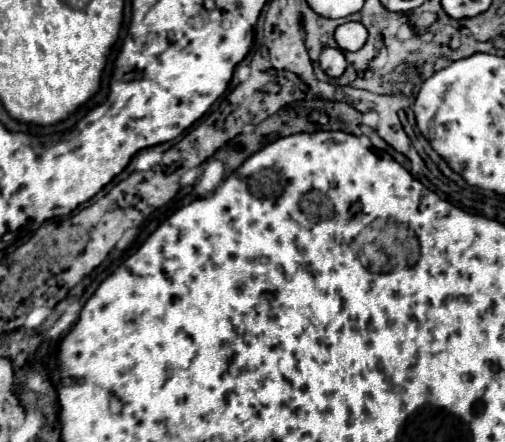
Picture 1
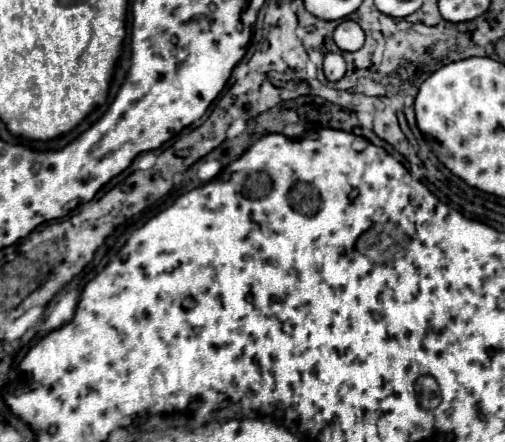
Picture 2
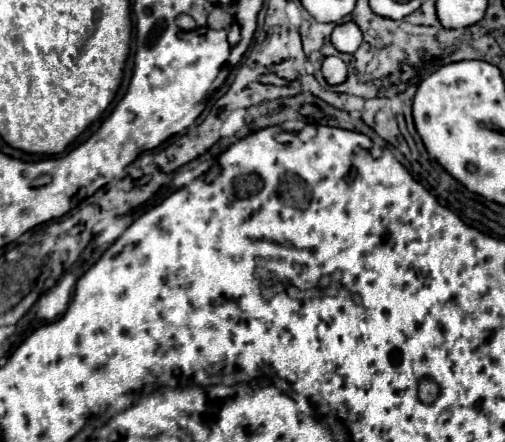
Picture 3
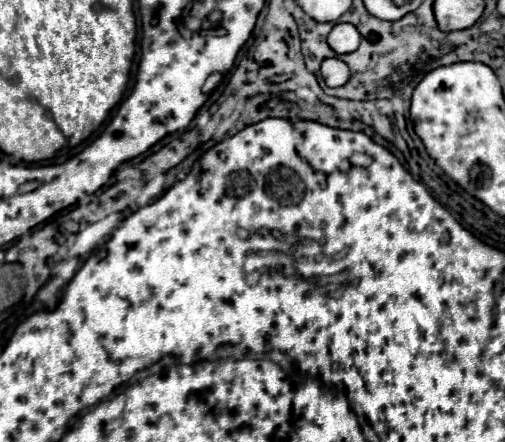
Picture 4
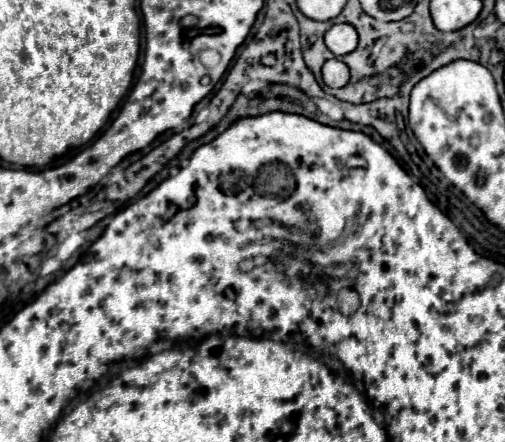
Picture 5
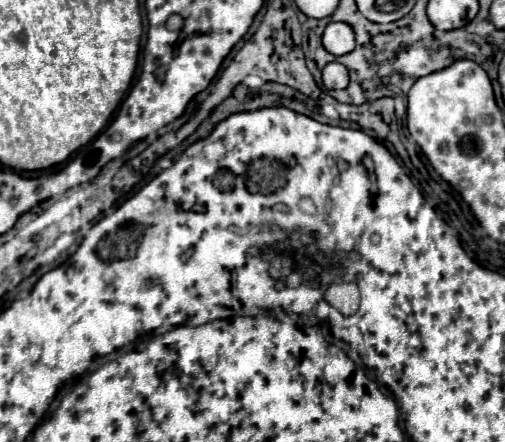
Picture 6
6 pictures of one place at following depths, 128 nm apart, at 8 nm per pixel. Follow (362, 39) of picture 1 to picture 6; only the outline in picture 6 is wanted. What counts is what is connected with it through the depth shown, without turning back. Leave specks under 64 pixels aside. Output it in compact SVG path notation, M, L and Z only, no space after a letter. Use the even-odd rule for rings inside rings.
M330 22L322 34L322 44L334 56L348 54L354 50L354 32L344 22Z

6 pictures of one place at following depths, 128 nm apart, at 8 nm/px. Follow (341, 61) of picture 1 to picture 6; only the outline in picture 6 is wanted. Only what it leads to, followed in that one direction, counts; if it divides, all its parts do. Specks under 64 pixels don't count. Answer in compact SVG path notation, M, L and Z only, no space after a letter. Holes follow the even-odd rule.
M330 62L322 70L322 82L326 90L340 90L348 86L348 70L338 62Z

